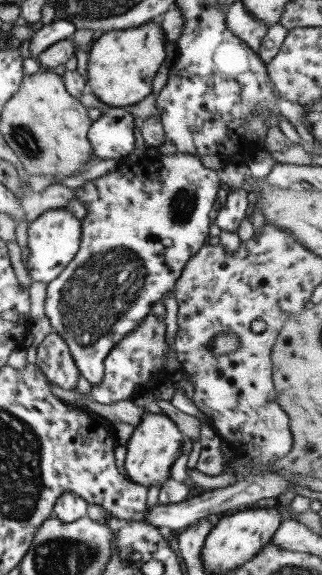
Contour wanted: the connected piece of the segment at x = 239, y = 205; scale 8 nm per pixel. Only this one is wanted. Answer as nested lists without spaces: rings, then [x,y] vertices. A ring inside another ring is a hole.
[[[246,187],[239,188],[238,190],[229,188],[225,202],[218,210],[214,220],[214,223],[221,231],[226,230],[226,232],[236,233],[236,226],[239,226],[242,218],[246,216],[246,210],[248,210],[247,193]]]

